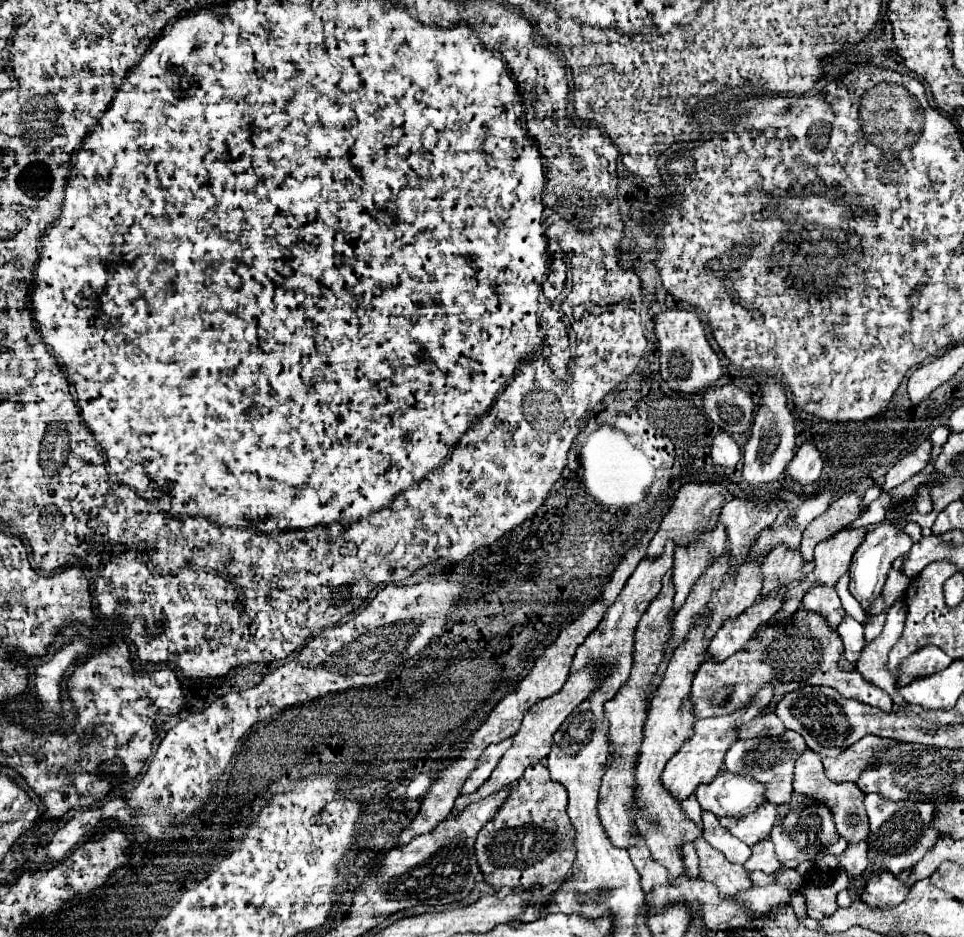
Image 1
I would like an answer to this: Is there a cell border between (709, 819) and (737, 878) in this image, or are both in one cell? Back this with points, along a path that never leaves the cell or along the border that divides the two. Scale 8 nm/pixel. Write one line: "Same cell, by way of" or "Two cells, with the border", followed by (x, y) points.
Two cells, with the border (702, 836), (707, 840), (707, 843), (710, 843), (717, 851), (719, 851), (719, 853), (722, 853), (730, 862), (744, 864)

